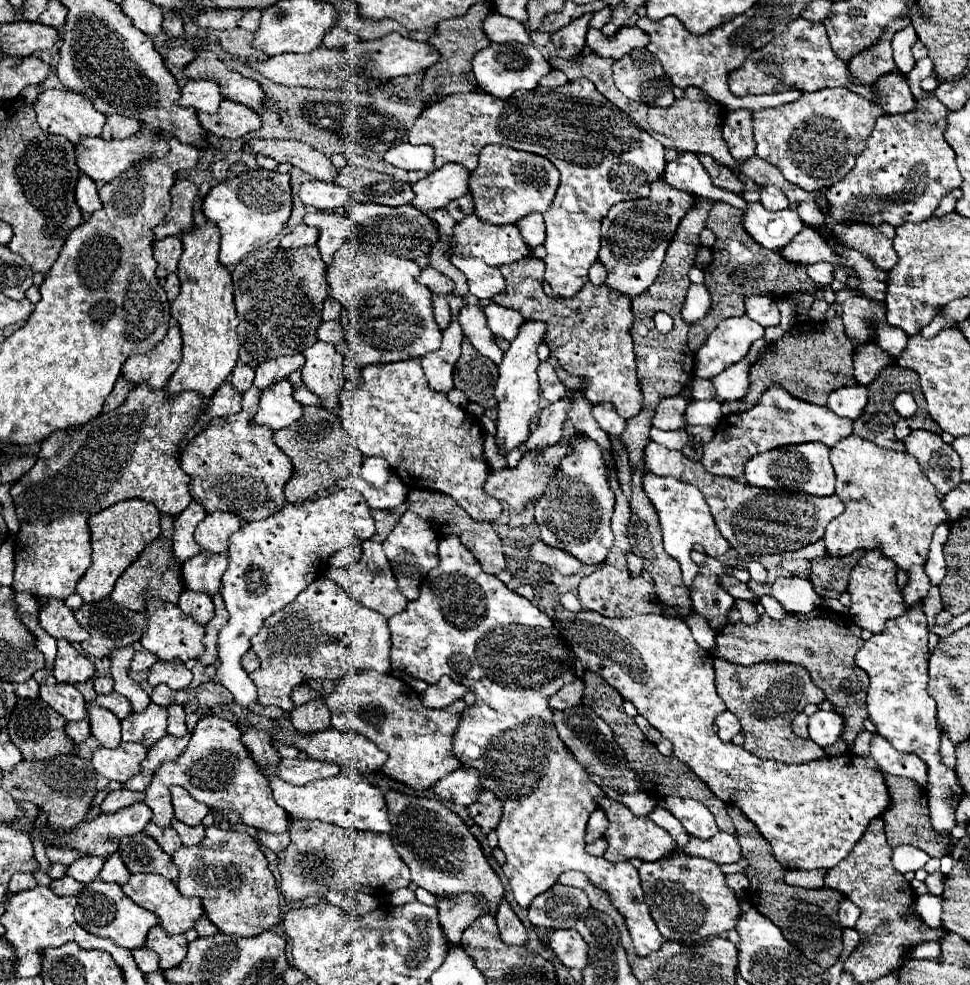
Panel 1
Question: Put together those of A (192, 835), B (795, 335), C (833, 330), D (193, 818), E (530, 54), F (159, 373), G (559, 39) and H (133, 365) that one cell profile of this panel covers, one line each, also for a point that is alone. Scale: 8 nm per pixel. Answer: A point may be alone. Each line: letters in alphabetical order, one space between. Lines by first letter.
A
B C
D
E
F H
G

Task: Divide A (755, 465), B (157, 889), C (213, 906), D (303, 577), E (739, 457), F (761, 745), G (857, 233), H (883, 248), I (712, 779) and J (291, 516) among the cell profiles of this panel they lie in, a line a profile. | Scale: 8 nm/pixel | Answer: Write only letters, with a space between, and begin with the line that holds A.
A
B
C
D J
E
F
G H
I

